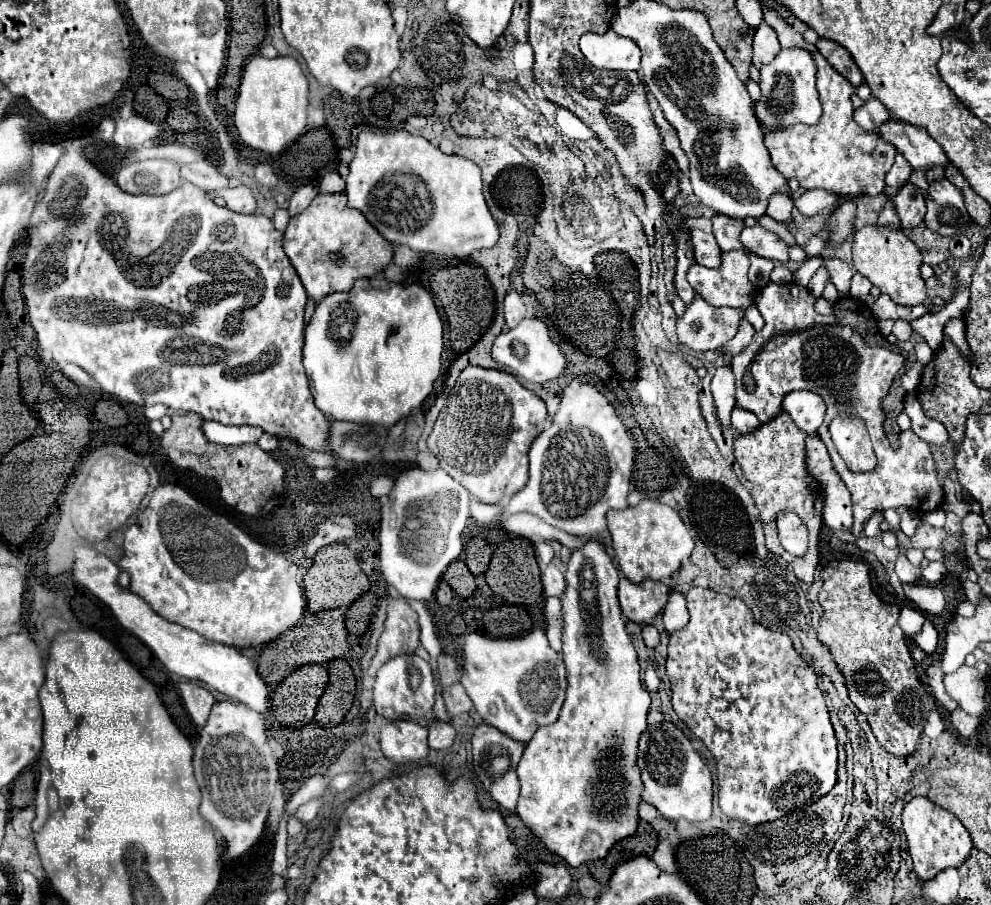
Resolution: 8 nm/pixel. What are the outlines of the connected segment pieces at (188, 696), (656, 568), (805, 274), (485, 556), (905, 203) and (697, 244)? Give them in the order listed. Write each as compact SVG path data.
M180 683L180 693L182 693L184 705L188 709L191 720L201 728L206 723L210 709L214 705L212 693L200 685L194 685L194 683Z
M642 499L636 507L610 511L606 519L618 555L618 565L632 583L640 583L644 579L662 581L670 577L680 569L682 559L690 557L694 549L694 541L680 515L658 501Z
M816 255L816 257L810 257L798 271L796 271L796 275L794 275L794 279L798 281L798 283L802 283L802 285L806 285L808 281L810 281L810 277L818 271L818 267L822 267L824 265L824 257L820 257L820 255Z
M468 547L464 549L464 559L466 559L466 565L468 569L474 573L474 575L480 575L486 571L488 563L490 563L490 547Z
M906 183L894 197L894 209L902 229L918 227L924 221L924 213L926 213L922 191L912 183Z
M692 229L692 245L694 245L694 261L704 267L718 267L720 265L720 247L712 233L704 233L700 229Z

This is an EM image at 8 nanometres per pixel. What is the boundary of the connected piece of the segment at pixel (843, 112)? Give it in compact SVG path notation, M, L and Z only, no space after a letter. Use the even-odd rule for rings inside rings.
M818 51L812 53L812 59L818 67L818 93L820 103L824 107L822 119L818 125L792 125L780 131L766 131L764 143L770 151L772 165L788 179L798 179L800 187L804 189L828 189L842 197L856 197L856 195L878 195L884 191L884 175L894 163L896 149L886 141L880 141L876 133L864 131L852 117L854 107L850 95L854 87L840 77L820 57Z

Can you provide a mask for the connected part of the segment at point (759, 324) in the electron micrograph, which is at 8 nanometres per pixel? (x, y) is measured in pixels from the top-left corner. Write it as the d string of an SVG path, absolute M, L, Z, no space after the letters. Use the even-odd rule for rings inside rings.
M754 303L745 311L745 318L752 324L756 332L759 332L764 326L764 320Z

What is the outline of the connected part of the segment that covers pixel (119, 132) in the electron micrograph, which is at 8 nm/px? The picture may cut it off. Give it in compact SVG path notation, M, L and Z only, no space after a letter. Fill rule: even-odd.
M132 115L130 119L120 119L116 121L116 133L114 133L114 143L124 149L136 149L142 147L144 143L152 141L158 137L160 127L144 117Z

